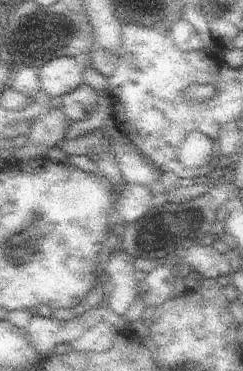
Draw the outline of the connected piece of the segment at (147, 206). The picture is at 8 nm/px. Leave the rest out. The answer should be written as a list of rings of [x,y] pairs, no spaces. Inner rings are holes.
[[[127,184],[123,194],[119,196],[119,214],[125,224],[131,224],[145,216],[149,210],[153,210],[153,194],[147,186],[139,184]]]

